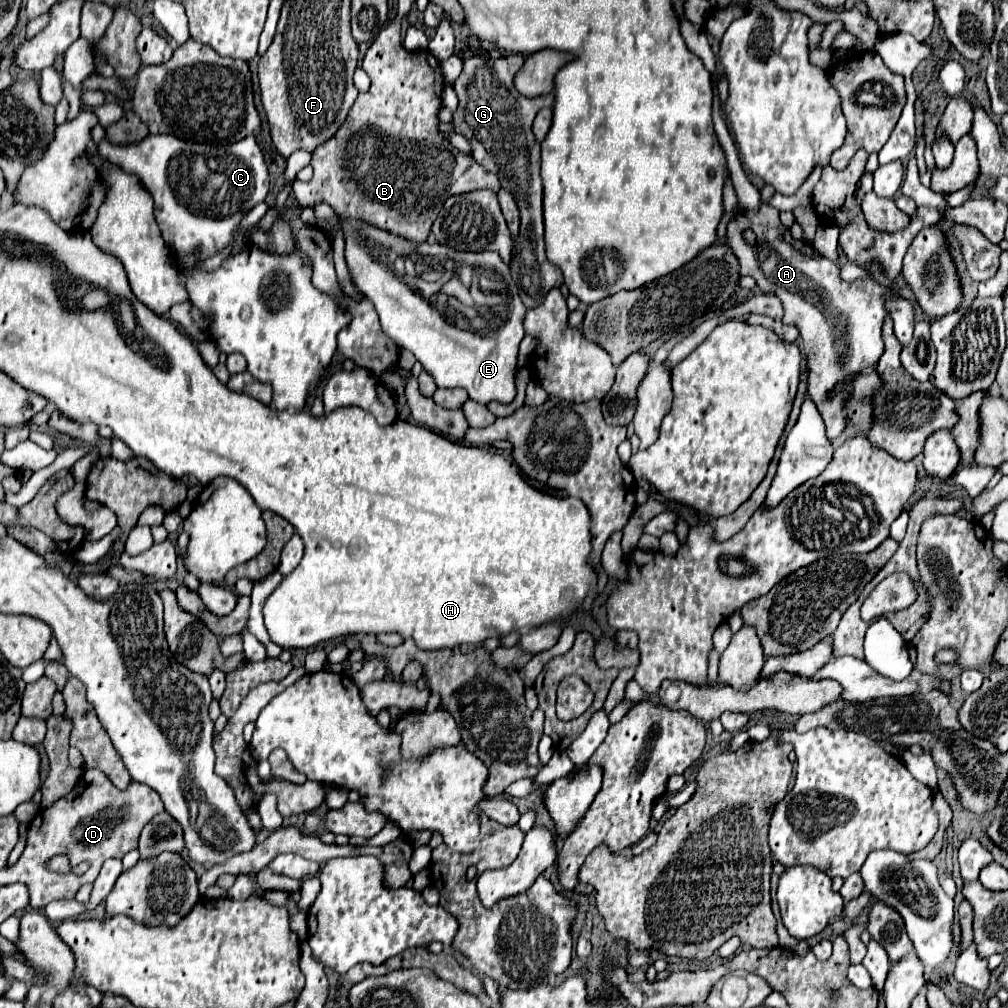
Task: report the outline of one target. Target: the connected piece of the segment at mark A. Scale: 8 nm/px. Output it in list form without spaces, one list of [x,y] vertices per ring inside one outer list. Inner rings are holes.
[[[762,204],[762,208],[758,208],[758,212],[752,210],[744,210],[740,214],[736,214],[728,226],[726,226],[726,246],[736,254],[738,262],[740,262],[740,276],[752,276],[758,284],[758,288],[762,292],[772,292],[776,294],[784,308],[786,308],[786,316],[784,316],[784,324],[794,324],[800,330],[800,336],[804,340],[804,352],[806,352],[806,366],[808,366],[808,396],[812,398],[812,402],[816,404],[818,412],[824,418],[826,430],[828,430],[828,438],[834,440],[838,438],[844,428],[846,428],[846,418],[844,418],[844,402],[848,398],[848,394],[852,394],[852,378],[856,374],[860,374],[862,370],[868,370],[872,366],[878,364],[880,354],[884,352],[884,342],[882,342],[882,322],[888,316],[886,308],[884,308],[884,300],[886,296],[898,296],[894,290],[882,288],[878,286],[874,280],[870,278],[860,278],[854,282],[844,282],[838,274],[838,266],[830,260],[826,260],[824,256],[820,256],[812,244],[806,244],[802,240],[792,240],[790,230],[782,226],[780,222],[780,212]],[[750,228],[752,232],[756,232],[756,244],[750,246],[746,244],[742,230]],[[842,384],[842,390],[836,390],[836,386]]]

